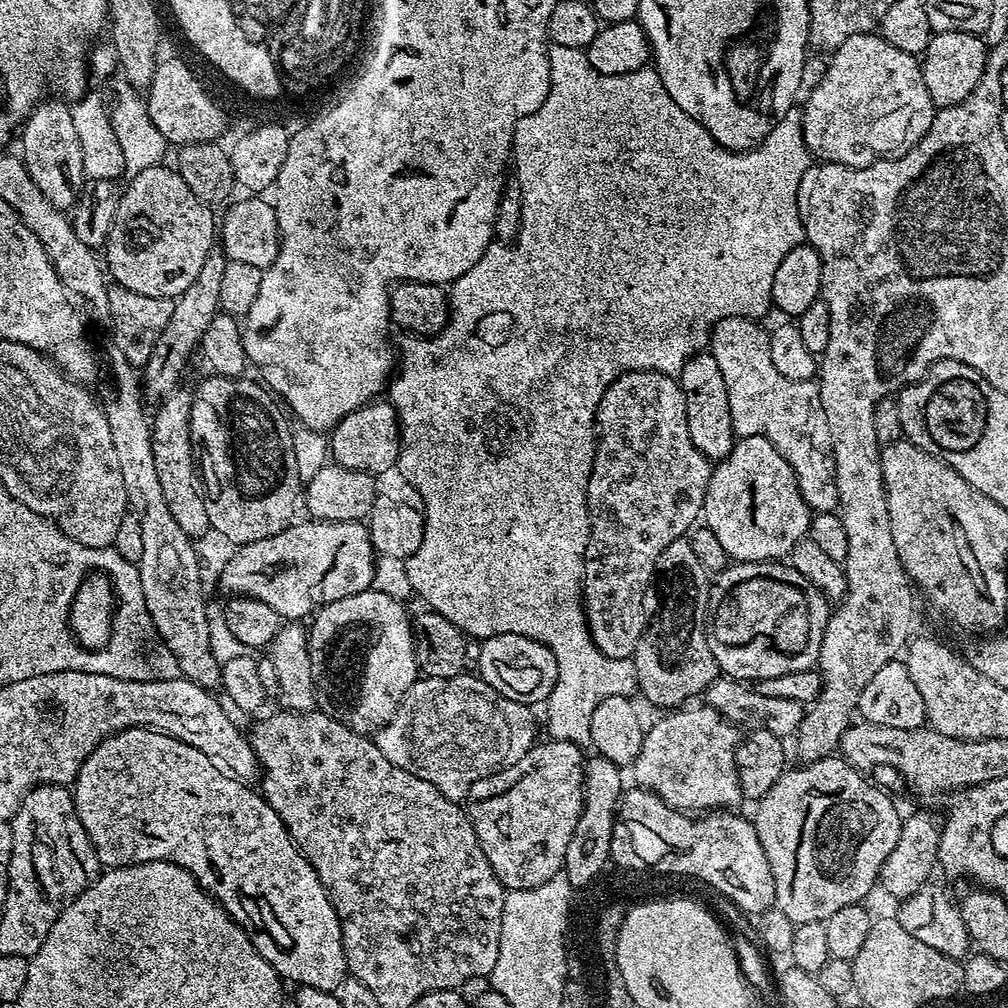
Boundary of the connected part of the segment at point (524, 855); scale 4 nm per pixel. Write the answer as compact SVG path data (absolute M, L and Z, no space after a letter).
M545 739L533 744L532 748L514 766L505 766L501 772L490 774L474 786L470 786L466 797L466 811L478 834L478 842L486 854L486 862L505 889L526 890L550 882L550 878L561 875L566 846L578 826L578 818L584 809L584 765L581 745L571 744L565 740Z

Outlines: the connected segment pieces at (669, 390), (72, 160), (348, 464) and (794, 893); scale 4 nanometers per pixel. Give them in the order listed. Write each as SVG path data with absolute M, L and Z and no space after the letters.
M624 372L602 394L602 402L598 402L596 430L598 433L596 453L592 463L592 473L588 479L588 545L584 555L584 582L582 585L584 616L588 619L588 629L598 650L602 650L602 654L615 660L626 660L636 653L638 642L650 619L649 609L644 609L644 595L647 594L648 587L653 587L658 554L662 554L662 550L666 550L666 546L670 546L670 542L687 537L693 525L701 519L706 490L710 486L714 464L713 461L704 457L702 450L698 450L698 446L694 446L694 442L690 442L690 426L686 426L686 394L682 394L680 381L675 376L667 376L661 372Z
M60 98L45 99L28 113L23 124L24 137L20 140L24 147L22 159L30 178L34 178L34 186L38 186L38 190L50 198L55 208L71 210L84 189L86 179L82 142L78 142L78 130L74 130L71 107Z
M369 402L358 410L346 414L331 429L332 456L335 463L343 468L359 472L388 472L397 467L400 458L400 420L396 416L396 408L390 402Z
M833 754L821 760L813 760L800 767L804 768L796 768L793 772L792 769L785 771L784 776L778 778L778 782L774 782L774 786L770 786L770 790L766 790L764 797L755 801L754 804L754 808L756 808L754 823L758 842L762 842L762 850L766 850L766 862L770 862L770 874L774 874L775 907L780 908L782 914L786 914L786 918L790 918L790 922L794 925L806 922L823 922L830 918L830 914L842 910L842 906L861 903L865 899L863 896L872 887L874 889L877 887L882 862L886 862L886 858L890 858L890 850L894 850L894 846L898 846L898 834L902 823L902 812L896 809L895 802L888 797L891 795L873 783L865 773L853 768L847 760L839 755Z

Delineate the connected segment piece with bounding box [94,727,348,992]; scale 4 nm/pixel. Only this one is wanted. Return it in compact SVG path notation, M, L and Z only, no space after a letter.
M132 728L130 744L124 744L124 748L126 750L122 750L122 754L130 752L130 764L134 764L134 776L132 776L132 770L130 770L130 776L128 776L128 772L124 772L126 774L124 778L130 784L128 786L130 790L122 792L122 794L128 794L128 808L124 808L124 810L130 810L130 812L126 812L130 816L128 816L128 822L120 824L120 828L114 830L112 836L104 838L99 850L98 846L94 846L101 865L105 869L125 868L131 864L171 860L172 863L182 866L190 873L204 887L205 892L220 903L221 908L226 910L228 917L240 925L240 929L250 938L250 942L254 942L254 950L258 950L258 954L262 954L262 958L266 958L266 962L270 962L270 966L274 966L274 970L280 977L288 982L293 980L293 985L296 986L305 984L306 986L314 986L314 990L335 992L336 987L348 976L348 963L342 946L342 930L338 922L338 914L334 910L328 892L322 886L318 874L314 874L314 866L310 866L310 862L298 850L298 846L290 838L282 818L278 818L278 814L274 814L272 807L264 801L263 795L255 787L249 786L245 781L229 774L216 760L202 753L201 750L196 750L194 746L187 745L186 742L179 741L178 738L154 728Z

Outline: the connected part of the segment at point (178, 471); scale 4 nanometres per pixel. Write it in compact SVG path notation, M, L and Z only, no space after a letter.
M177 386L159 401L160 409L151 417L152 449L154 450L154 470L158 470L158 482L162 482L162 495L166 498L166 506L170 506L170 514L174 514L174 522L182 526L186 535L199 538L209 531L208 500L200 489L200 476L196 473L198 460L192 457L194 445L190 434L190 406L193 389Z

